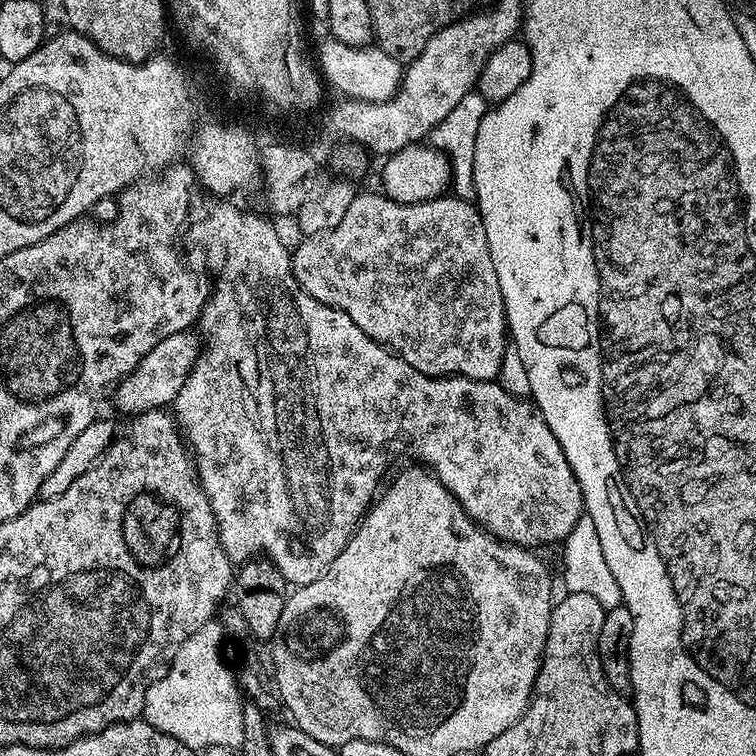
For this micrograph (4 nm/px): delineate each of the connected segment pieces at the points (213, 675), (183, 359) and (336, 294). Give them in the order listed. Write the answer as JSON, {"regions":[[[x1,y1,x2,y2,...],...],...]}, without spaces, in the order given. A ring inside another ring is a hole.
{"regions":[[[202,627,182,642,167,674,146,690,142,716,162,734,191,748,236,750,242,742,244,700,233,669,231,672,220,657,220,648,216,645,217,629,213,628]],[[192,330,162,338,162,342,158,342,158,346,154,346,154,350,150,350,150,354,142,358,140,365,116,385,114,397,116,396,117,406,127,414,149,412,154,408,167,409,175,401,178,390,182,390,200,356,201,347,201,337]],[[379,191,376,192,364,192,361,196,360,193,353,195,346,214,342,214,342,222,338,222,334,230,324,232,321,236,303,237,299,241,301,244,291,249,294,278,304,287,306,294,310,294,310,298,350,314,358,330,362,330,367,336,374,338,406,362,410,362,414,370,425,372,428,376,465,376,471,380,496,380,500,375,504,351,510,346,510,333,502,298,502,286,498,286,498,274,494,270,494,258,490,258,486,226,480,217,479,207,473,201,460,200,453,194,445,194,436,200,417,204,403,204,394,202]]]}

